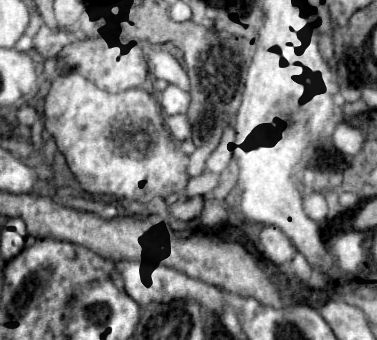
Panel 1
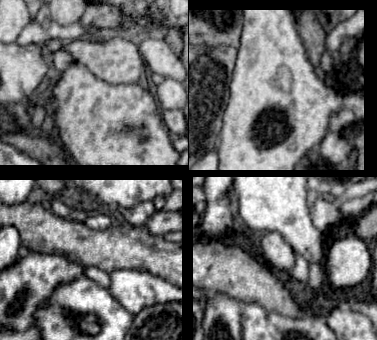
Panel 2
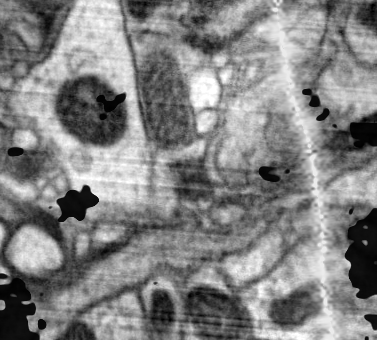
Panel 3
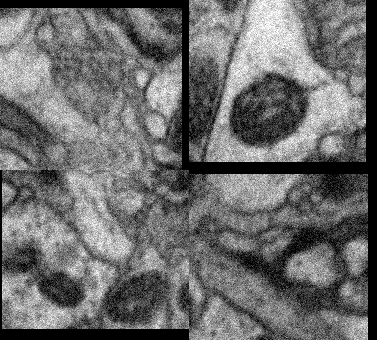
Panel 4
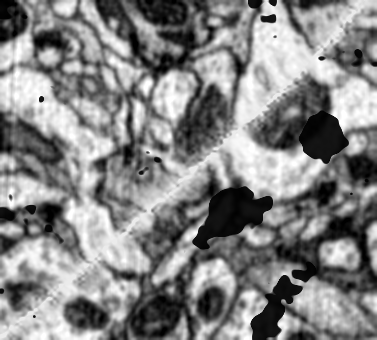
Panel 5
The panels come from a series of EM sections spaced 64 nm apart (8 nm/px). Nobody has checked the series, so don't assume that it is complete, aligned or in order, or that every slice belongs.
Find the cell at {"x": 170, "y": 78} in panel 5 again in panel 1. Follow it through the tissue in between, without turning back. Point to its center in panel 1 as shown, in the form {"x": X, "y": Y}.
{"x": 177, "y": 102}

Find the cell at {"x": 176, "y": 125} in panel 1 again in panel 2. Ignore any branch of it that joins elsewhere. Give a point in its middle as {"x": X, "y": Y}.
{"x": 175, "y": 120}

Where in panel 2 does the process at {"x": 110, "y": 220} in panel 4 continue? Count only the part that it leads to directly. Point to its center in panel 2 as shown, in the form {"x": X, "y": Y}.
{"x": 136, "y": 290}

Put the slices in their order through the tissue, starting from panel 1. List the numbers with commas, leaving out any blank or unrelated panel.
1, 2, 3, 4, 5

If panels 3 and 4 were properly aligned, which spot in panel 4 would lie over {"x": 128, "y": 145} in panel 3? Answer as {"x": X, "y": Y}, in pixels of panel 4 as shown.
{"x": 228, "y": 141}

